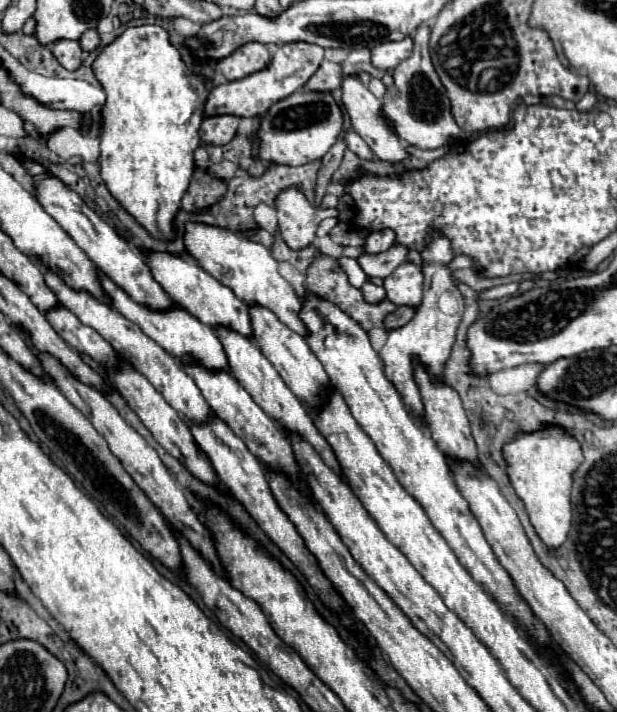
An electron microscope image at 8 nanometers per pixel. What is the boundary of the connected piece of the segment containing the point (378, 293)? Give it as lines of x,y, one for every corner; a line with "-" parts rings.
366,278
364,286
362,286
362,292
364,292
364,298
368,298
368,302
380,302
382,298
386,298
386,290
372,284
370,278

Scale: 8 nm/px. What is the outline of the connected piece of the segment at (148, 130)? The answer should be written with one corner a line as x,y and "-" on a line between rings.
144,24
144,26
130,26
126,28
112,44
104,46
104,50
98,54
98,58
92,64
96,80
102,84
104,92
106,92
106,104
102,108
102,134
100,134
100,174
102,180
106,182
108,190
112,192
112,196
154,236
154,238
172,238
174,230
172,230
172,218
176,214
176,210
180,208
180,198
184,196
184,190
188,188
188,182
192,178
192,170
194,170
194,152
200,144
200,136
198,136
198,128
200,122
204,118
204,104
208,100
210,90
206,88
208,80
204,80
202,76
196,76
194,72
190,72
190,68
186,66
186,62
182,60
178,48
170,42
170,34
158,26
158,24

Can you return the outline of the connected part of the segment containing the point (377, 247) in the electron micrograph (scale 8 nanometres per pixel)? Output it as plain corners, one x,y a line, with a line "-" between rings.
386,228
386,230
380,230
380,232
372,232
366,242
364,242
364,248
366,252
370,254
378,254
378,252
384,252
388,250
392,244
396,242
396,232

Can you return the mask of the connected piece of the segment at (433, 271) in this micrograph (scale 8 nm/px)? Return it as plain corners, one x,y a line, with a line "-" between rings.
434,234
430,238
430,242
424,246
424,250
420,252
420,256
422,256
422,272
424,272
422,304
418,306
416,316
406,326
390,330
388,342
380,350
380,358
384,360
384,372
386,372
388,380
396,386
404,404
410,408
410,412
414,412
418,416
422,416
424,406
422,406
420,392
418,392
418,386
412,376
412,362
418,360
420,364
424,364
428,368
428,372
432,376
440,378
442,370
444,370
444,362
450,356
450,350
452,350
452,344
456,338
456,330
458,330
462,314
464,314
464,298
456,286
456,280
452,276
454,272
450,268
450,262
454,260
454,250
452,250
450,240
442,234

